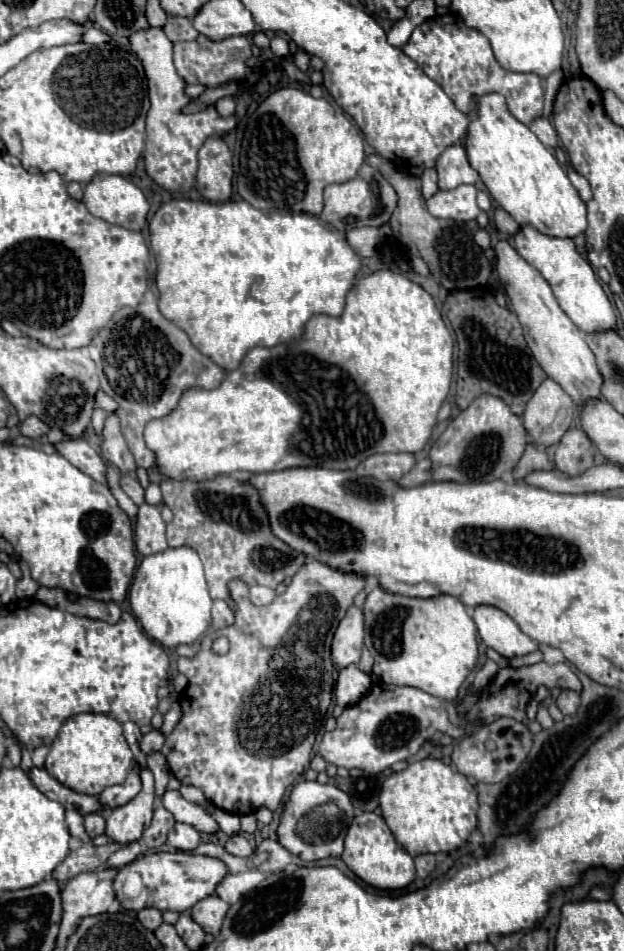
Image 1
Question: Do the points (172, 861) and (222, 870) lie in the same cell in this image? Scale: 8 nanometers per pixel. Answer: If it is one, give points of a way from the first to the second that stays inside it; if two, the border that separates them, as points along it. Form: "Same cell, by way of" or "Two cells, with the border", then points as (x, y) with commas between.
Same cell, by way of (195, 869)

